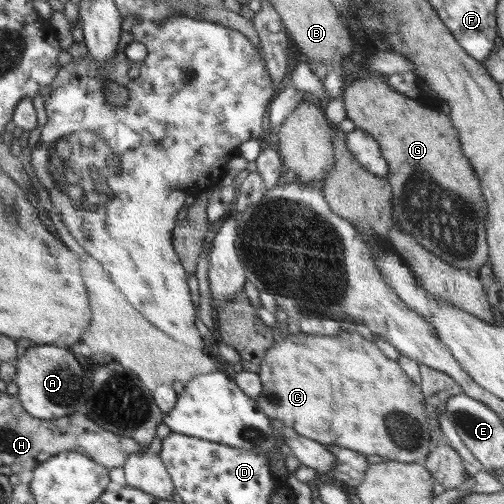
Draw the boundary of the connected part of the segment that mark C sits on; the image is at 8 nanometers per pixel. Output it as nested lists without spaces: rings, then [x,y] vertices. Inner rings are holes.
[[[340,330],[334,336],[302,332],[288,335],[267,350],[257,375],[262,384],[256,399],[260,410],[306,438],[400,462],[422,464],[430,452],[423,391],[408,380],[398,361],[388,360],[356,330]],[[346,352],[354,352],[354,358],[366,360],[364,368],[350,362],[354,372],[378,372],[378,376],[372,380],[344,376],[338,362],[344,360],[342,354]]]

